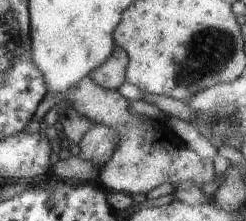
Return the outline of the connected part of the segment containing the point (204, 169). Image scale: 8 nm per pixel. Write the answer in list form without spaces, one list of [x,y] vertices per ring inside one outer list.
[[[85,76],[75,90],[53,96],[47,94],[35,110],[33,120],[41,121],[47,112],[51,112],[53,106],[61,102],[69,102],[70,107],[77,110],[81,116],[85,116],[92,124],[111,126],[111,130],[117,130],[117,150],[101,168],[98,179],[98,185],[106,192],[123,193],[132,198],[143,199],[163,184],[174,188],[181,182],[195,182],[199,186],[206,184],[212,190],[221,186],[224,177],[221,162],[203,158],[187,148],[169,128],[168,122],[129,112],[131,101],[119,94],[117,89],[101,88],[89,76]]]

